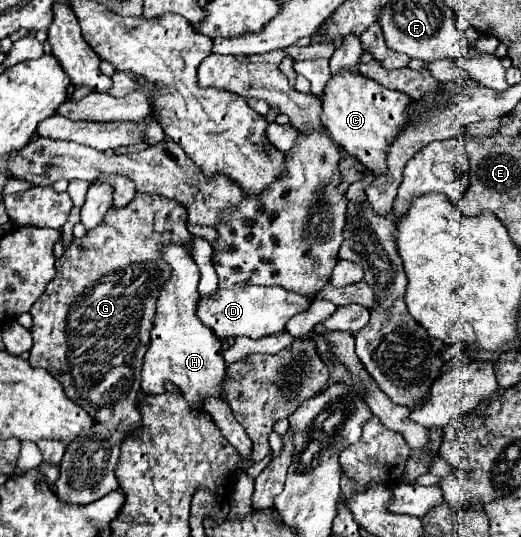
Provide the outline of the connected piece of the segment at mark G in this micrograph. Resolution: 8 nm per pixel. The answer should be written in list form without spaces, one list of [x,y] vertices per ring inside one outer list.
[[[137,192],[125,208],[111,208],[101,228],[73,240],[65,254],[55,262],[57,276],[29,310],[33,316],[33,348],[29,364],[53,374],[61,382],[65,394],[99,422],[97,428],[91,428],[81,440],[73,440],[65,450],[61,468],[75,468],[73,474],[61,474],[57,482],[59,500],[65,504],[85,506],[119,488],[115,476],[119,446],[127,436],[135,436],[141,430],[141,412],[137,412],[141,364],[151,344],[149,334],[157,312],[157,298],[171,276],[171,266],[163,260],[161,248],[171,244],[183,246],[189,254],[193,252],[193,234],[187,230],[185,208],[165,196]]]

